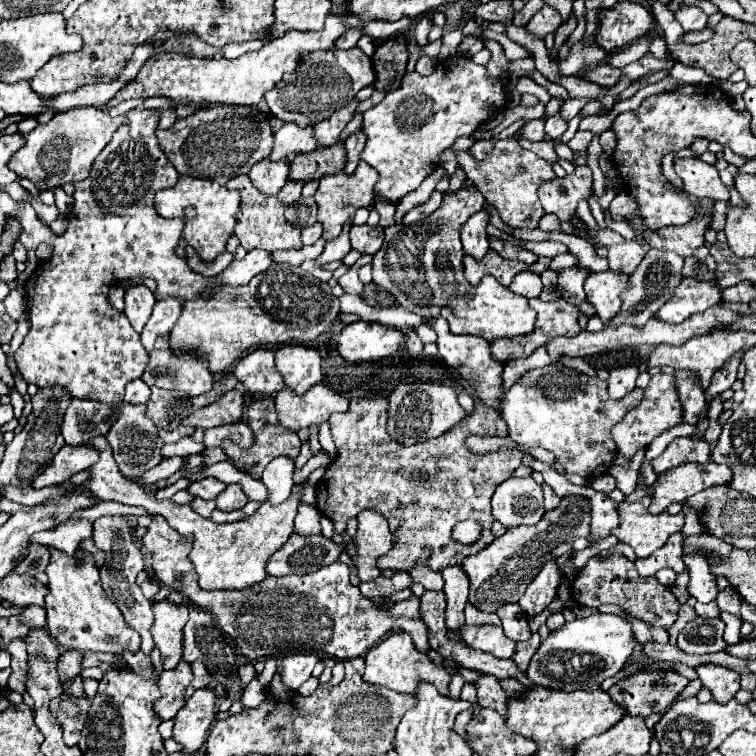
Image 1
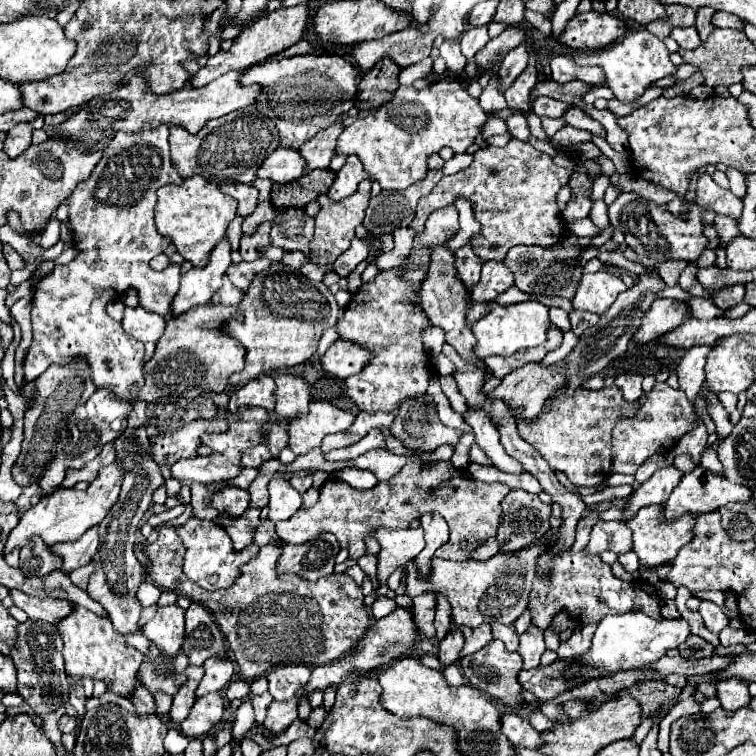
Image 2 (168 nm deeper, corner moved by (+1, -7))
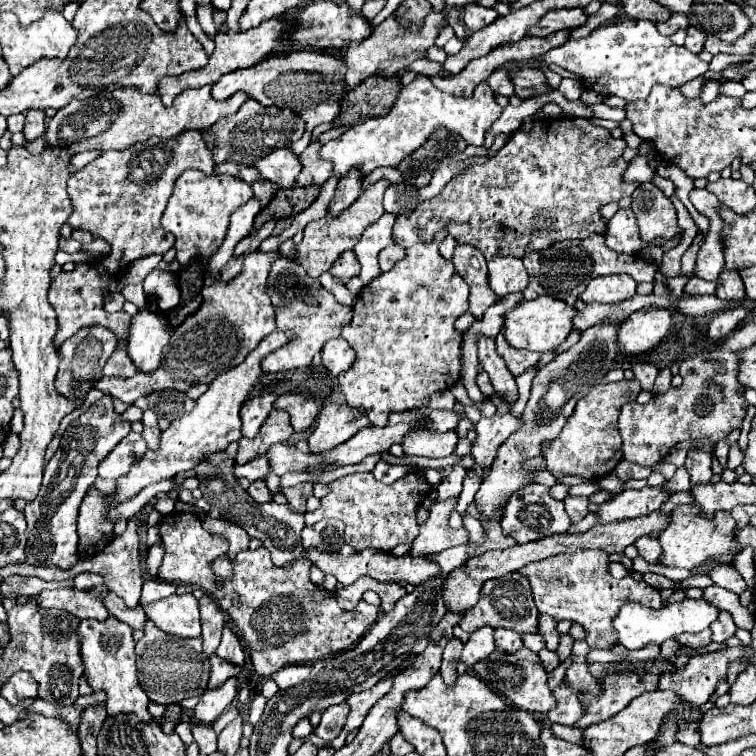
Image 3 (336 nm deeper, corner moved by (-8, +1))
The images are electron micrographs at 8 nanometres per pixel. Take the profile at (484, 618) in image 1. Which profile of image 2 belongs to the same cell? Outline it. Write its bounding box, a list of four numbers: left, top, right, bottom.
[461,625,493,657]

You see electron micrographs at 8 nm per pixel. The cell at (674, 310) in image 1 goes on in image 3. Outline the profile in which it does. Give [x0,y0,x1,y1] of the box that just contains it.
[618,309,672,355]

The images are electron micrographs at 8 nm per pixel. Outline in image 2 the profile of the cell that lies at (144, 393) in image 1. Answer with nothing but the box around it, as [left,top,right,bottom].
[129,401,147,429]

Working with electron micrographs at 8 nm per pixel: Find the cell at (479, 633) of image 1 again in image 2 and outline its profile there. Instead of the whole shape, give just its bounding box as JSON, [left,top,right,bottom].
[461,639,523,707]

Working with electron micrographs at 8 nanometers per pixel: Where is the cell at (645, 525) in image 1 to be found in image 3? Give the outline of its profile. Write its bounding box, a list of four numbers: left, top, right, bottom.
[658,505,740,569]

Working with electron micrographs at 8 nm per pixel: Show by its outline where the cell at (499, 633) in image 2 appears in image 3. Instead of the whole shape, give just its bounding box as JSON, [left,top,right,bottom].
[494,629,522,653]

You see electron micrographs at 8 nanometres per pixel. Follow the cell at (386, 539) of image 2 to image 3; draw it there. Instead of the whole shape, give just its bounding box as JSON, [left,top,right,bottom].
[412,499,468,555]

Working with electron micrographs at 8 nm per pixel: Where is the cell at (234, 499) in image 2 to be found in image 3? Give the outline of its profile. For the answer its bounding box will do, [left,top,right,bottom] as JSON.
[248,481,272,503]

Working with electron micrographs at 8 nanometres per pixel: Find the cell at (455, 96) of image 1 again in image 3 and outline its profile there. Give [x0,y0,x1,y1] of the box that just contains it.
[320,75,502,179]

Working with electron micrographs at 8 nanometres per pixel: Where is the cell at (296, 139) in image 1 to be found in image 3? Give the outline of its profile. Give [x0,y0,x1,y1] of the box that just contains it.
[254,149,300,189]

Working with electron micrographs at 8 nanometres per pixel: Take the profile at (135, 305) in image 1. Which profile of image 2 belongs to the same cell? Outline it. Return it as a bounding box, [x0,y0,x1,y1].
[123,305,165,361]

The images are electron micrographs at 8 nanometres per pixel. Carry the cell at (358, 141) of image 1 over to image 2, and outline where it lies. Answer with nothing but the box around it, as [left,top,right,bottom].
[327,155,369,201]

